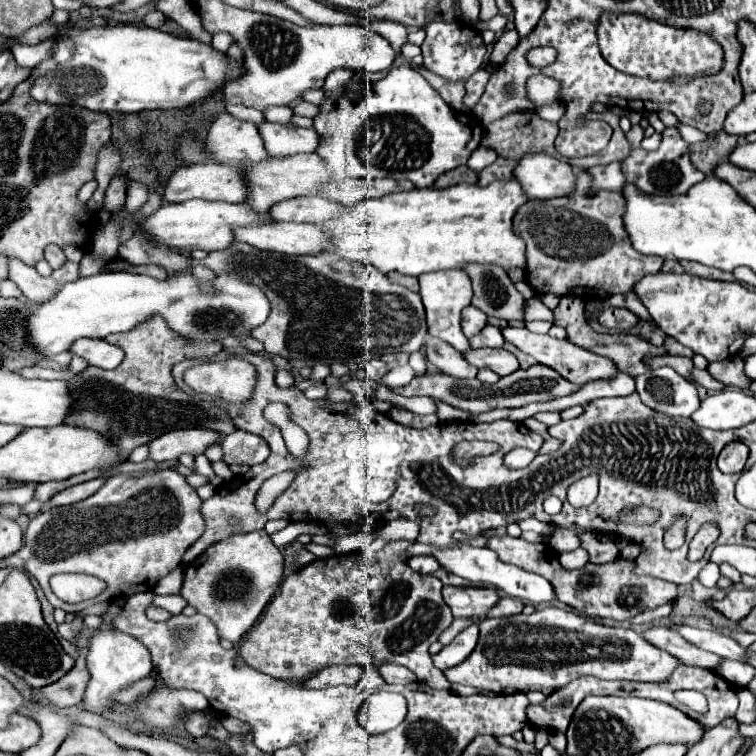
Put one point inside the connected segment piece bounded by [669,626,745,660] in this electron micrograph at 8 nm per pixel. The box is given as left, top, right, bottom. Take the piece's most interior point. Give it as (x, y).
(711, 641)

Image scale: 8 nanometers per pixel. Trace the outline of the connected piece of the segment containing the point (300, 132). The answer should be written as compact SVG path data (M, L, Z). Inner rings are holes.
M261 122L259 134L263 138L267 154L271 156L291 156L299 152L315 152L319 144L319 136L313 128L299 128L291 122L287 124Z

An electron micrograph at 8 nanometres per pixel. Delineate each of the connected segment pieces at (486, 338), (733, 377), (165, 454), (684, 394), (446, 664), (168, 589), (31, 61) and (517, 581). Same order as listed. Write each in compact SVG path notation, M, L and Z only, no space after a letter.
M487 324L477 336L469 338L469 344L471 344L473 348L501 348L501 346L505 344L505 340L503 340L499 328Z
M733 358L733 360L721 360L721 362L711 362L707 366L709 374L723 382L725 386L735 386L735 388L749 388L749 380L743 374L743 360Z
M185 428L171 430L149 442L149 458L155 462L175 460L181 454L203 454L207 446L215 444L219 434L207 428Z
M671 366L645 372L637 376L635 382L641 402L669 418L691 416L699 408L695 384L677 374Z
M471 624L469 628L465 628L449 646L445 646L439 654L433 654L435 668L447 670L451 666L461 664L473 652L477 644L477 636L479 636L479 626Z
M183 565L178 566L155 585L153 592L158 595L179 594L184 581L184 570Z
M41 42L37 46L19 44L19 46L13 46L11 52L13 52L13 56L15 56L15 60L17 60L19 66L31 68L31 66L37 66L39 60L43 60L43 58L49 56L49 48L51 48L49 42Z
M415 544L411 548L411 556L415 554L429 554L433 556L447 572L451 574L457 574L465 580L469 580L471 584L491 584L491 586L497 586L499 590L503 590L507 596L513 596L513 598L521 598L521 600L527 600L527 602L533 602L533 604L543 604L543 602L555 602L557 594L555 594L555 588L553 584L549 584L549 580L545 580L543 576L537 576L533 572L525 572L523 568L519 566L511 566L511 564L505 564L497 558L497 554L489 548L473 548L473 546L467 546L467 544L461 544L461 546L451 546L451 548L437 548L433 544Z

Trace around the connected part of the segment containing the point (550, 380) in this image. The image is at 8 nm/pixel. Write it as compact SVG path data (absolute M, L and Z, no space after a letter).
M533 364L527 370L515 370L509 376L499 378L495 384L483 384L477 378L473 380L453 380L451 376L437 374L437 376L415 376L407 386L395 388L401 396L431 396L435 400L445 400L447 404L453 404L455 408L467 410L469 414L481 414L493 408L519 408L531 402L549 402L561 396L569 396L579 390L577 384L569 384L567 380L561 380L553 368L545 368L541 364Z

